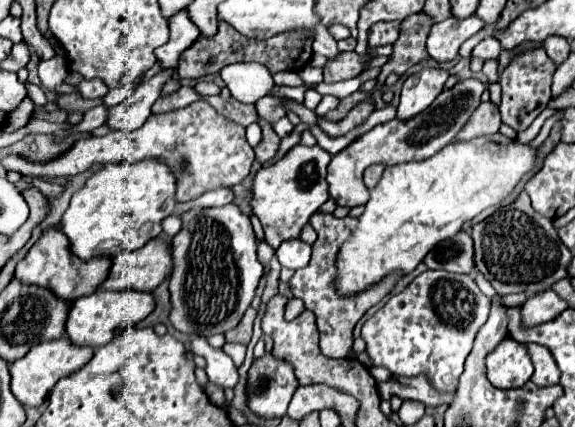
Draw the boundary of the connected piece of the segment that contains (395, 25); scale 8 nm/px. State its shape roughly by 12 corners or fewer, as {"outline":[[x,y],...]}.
{"outline":[[401,21],[378,22],[368,31],[368,48],[393,44]]}

